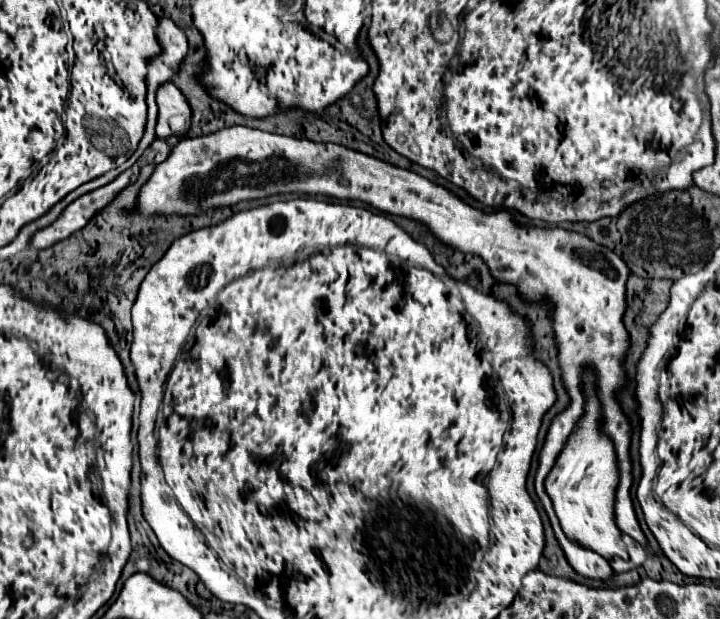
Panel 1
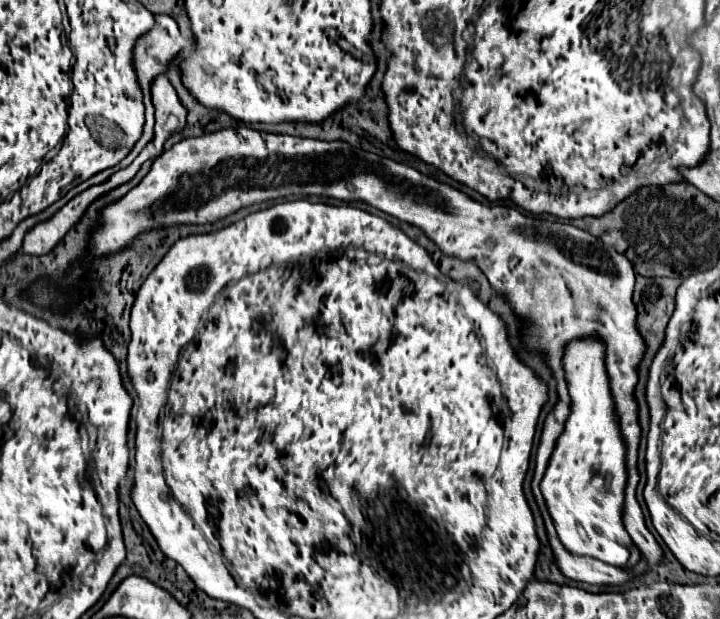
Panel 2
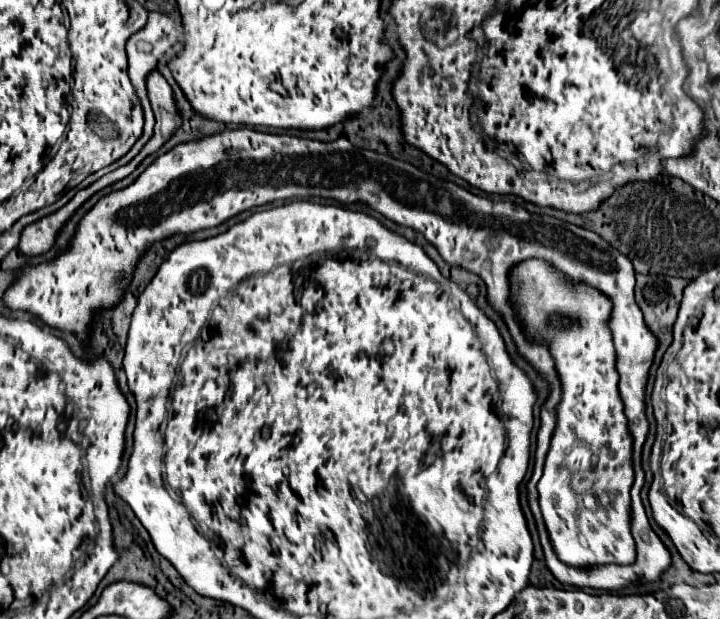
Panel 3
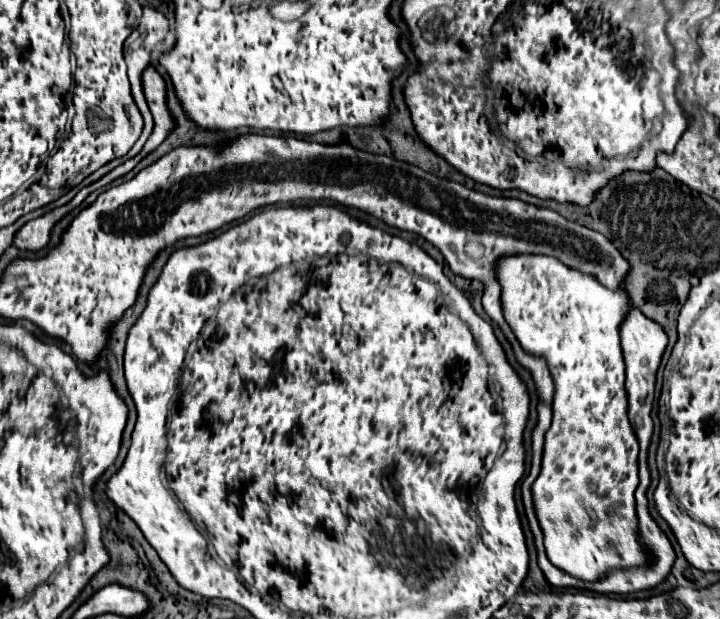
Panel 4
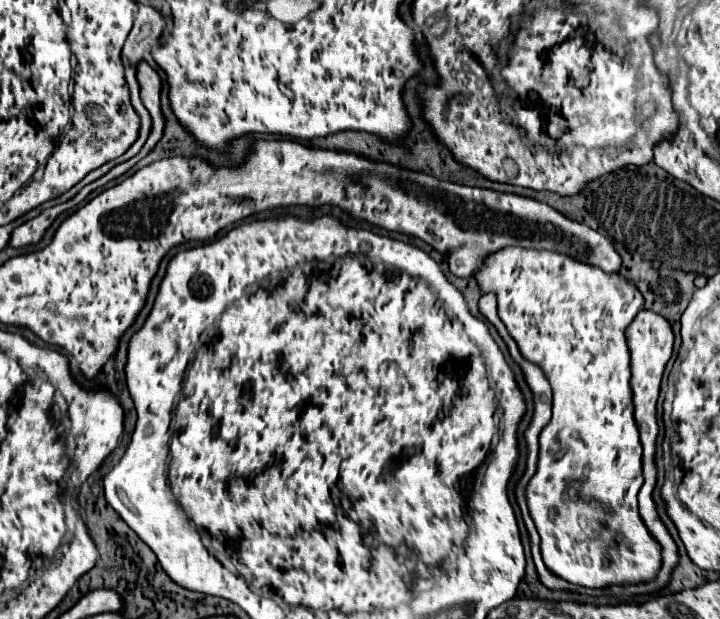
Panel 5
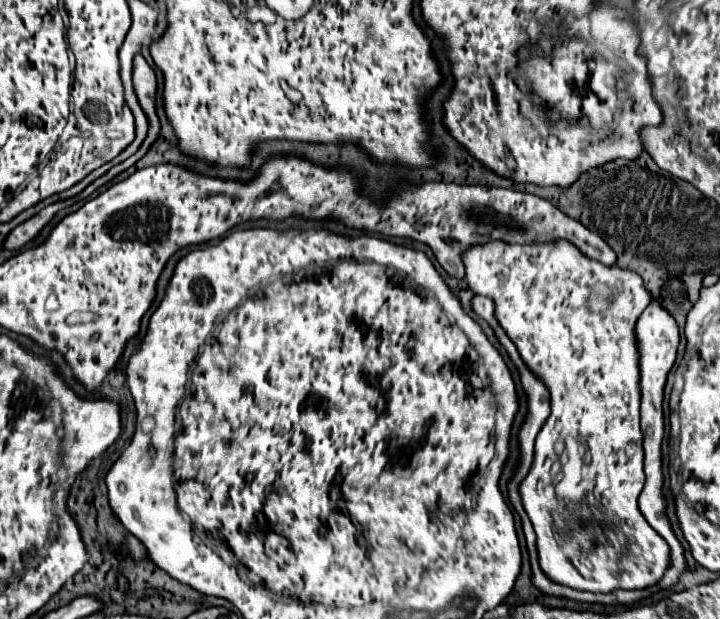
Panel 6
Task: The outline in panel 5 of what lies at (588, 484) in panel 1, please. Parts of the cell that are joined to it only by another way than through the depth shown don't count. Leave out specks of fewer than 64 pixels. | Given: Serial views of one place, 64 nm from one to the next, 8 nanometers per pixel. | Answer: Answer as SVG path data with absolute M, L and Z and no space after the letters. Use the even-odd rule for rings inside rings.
M502 248L484 260L484 266L474 278L482 292L496 292L500 320L516 340L522 356L544 370L554 390L552 420L540 434L538 470L526 488L528 508L542 538L540 546L546 566L556 572L556 576L586 588L652 580L660 570L662 556L660 544L646 532L638 514L636 494L642 484L642 444L634 424L630 356L624 340L626 326L642 310L644 302L640 292L620 274L606 274L558 252L526 248ZM578 478L596 478L596 490L602 490L602 500L568 498L566 490L572 480Z

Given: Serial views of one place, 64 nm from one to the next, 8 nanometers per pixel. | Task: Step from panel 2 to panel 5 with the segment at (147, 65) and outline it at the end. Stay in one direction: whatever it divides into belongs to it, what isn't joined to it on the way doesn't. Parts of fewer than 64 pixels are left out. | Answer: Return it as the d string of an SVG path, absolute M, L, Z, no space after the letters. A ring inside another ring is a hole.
M140 4L138 12L136 12L136 20L134 20L134 28L126 38L126 44L122 48L122 56L124 56L124 68L126 68L126 82L130 86L130 94L132 94L132 104L136 108L136 112L140 114L142 132L150 134L152 128L152 120L148 116L148 110L144 108L142 100L138 98L138 80L136 80L136 68L138 64L144 60L146 48L150 50L152 42L158 42L158 38L162 36L164 30L164 18L160 16L160 12L156 12L152 6L144 6Z

